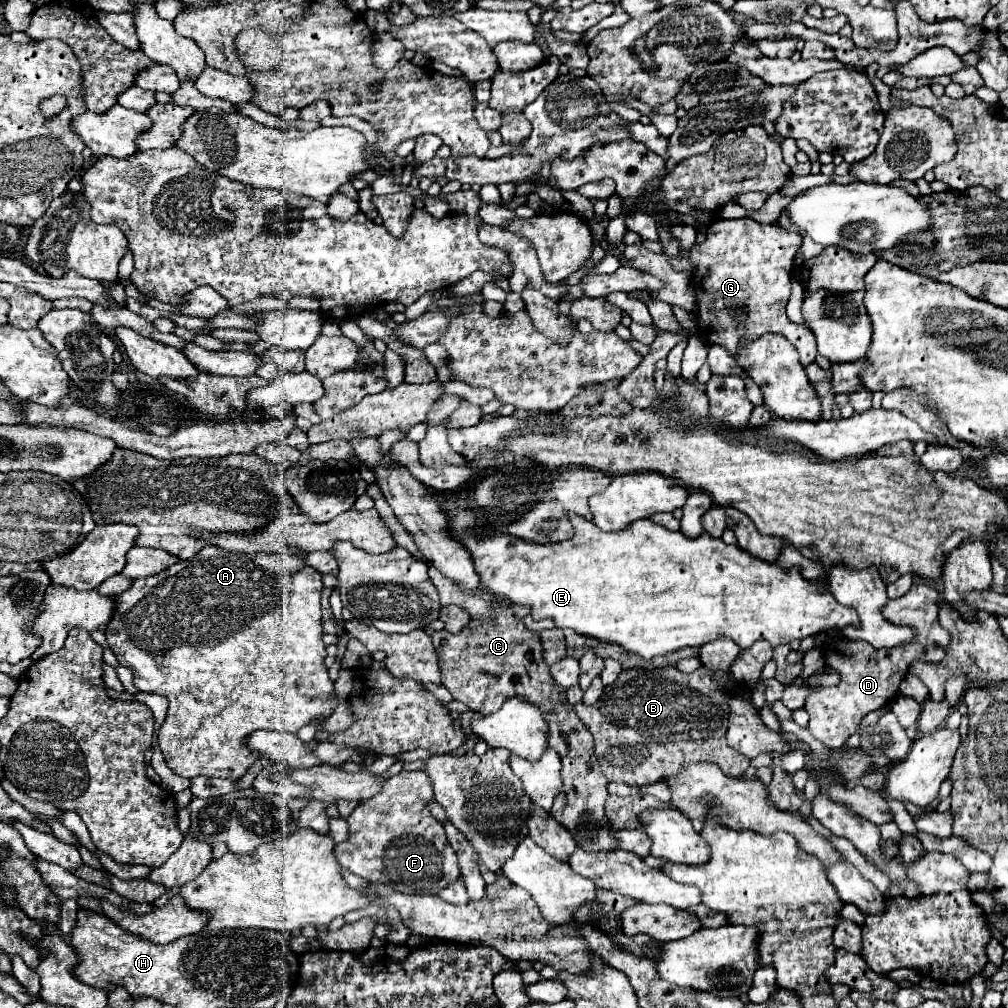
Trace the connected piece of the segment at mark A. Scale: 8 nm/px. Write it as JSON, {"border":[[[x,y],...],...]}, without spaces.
{"border":[[[207,545],[201,549],[201,553],[197,553],[195,559],[177,561],[169,569],[165,569],[157,575],[151,575],[151,577],[133,579],[133,583],[127,591],[113,597],[113,601],[117,601],[117,609],[113,611],[113,617],[105,629],[107,645],[115,653],[119,663],[133,671],[135,687],[139,691],[165,695],[169,699],[167,717],[161,725],[159,749],[163,753],[167,767],[175,775],[187,777],[187,779],[193,779],[199,775],[239,779],[245,775],[249,765],[259,759],[255,753],[251,753],[245,747],[245,737],[249,733],[253,733],[257,729],[277,729],[277,731],[295,733],[297,729],[301,729],[303,725],[309,725],[317,717],[331,715],[335,711],[335,707],[337,707],[335,689],[333,689],[333,683],[331,683],[327,669],[323,665],[323,659],[327,657],[327,653],[325,653],[325,645],[321,641],[321,635],[323,635],[323,631],[321,631],[321,603],[319,603],[321,589],[323,589],[321,573],[317,569],[305,565],[305,561],[301,557],[285,555],[285,553],[279,553],[279,555],[275,555],[275,553],[255,553],[255,555],[229,553],[229,551],[221,551],[217,547]]]}

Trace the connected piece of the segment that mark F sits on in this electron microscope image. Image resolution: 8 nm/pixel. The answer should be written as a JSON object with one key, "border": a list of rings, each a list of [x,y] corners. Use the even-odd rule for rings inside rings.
{"border":[[[401,771],[395,777],[383,781],[381,791],[375,797],[361,801],[355,807],[355,811],[347,817],[349,839],[335,845],[337,861],[345,861],[345,869],[349,869],[351,873],[355,873],[367,881],[373,881],[373,883],[385,883],[393,889],[399,889],[401,893],[425,895],[425,893],[437,893],[439,889],[447,887],[449,883],[453,883],[459,877],[459,865],[457,865],[455,851],[447,843],[443,825],[439,821],[435,821],[435,817],[431,817],[431,813],[427,809],[427,803],[431,799],[433,799],[431,783],[425,777],[425,773],[421,773],[421,771]]]}

